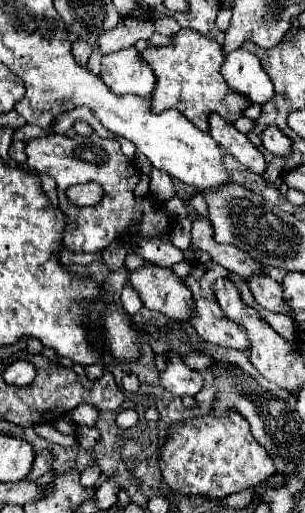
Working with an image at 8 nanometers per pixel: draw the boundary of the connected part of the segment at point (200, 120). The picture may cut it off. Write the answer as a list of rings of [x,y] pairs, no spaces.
[[[179,30],[173,36],[171,46],[149,48],[141,56],[153,68],[157,78],[155,90],[151,94],[151,112],[175,108],[185,118],[189,118],[197,128],[209,132],[209,114],[215,112],[225,122],[233,124],[249,106],[249,100],[245,100],[245,96],[229,92],[229,88],[225,88],[225,80],[221,80],[219,70],[225,60],[221,46],[207,36],[201,36],[199,32]]]

